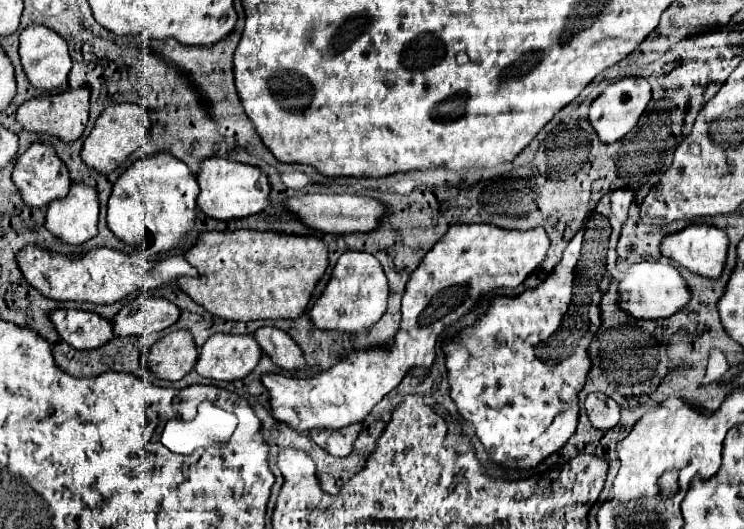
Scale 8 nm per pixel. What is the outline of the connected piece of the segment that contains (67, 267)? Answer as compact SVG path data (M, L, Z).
M25 247L19 255L19 269L23 271L29 285L41 291L49 299L57 301L89 301L95 305L111 305L121 301L139 289L155 289L167 283L175 283L179 277L197 277L197 269L191 267L183 257L171 257L165 261L147 261L143 255L125 255L115 249L95 249L79 259L49 253L39 247Z

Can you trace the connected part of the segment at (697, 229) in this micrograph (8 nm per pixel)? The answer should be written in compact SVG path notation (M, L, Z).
M689 225L685 227L683 231L677 231L677 233L671 233L671 235L665 235L661 239L661 245L659 245L659 251L663 257L675 261L679 267L685 267L697 275L703 275L703 277L719 277L721 271L723 271L723 265L725 265L725 255L727 255L727 235L717 229L717 227L711 227L711 225Z

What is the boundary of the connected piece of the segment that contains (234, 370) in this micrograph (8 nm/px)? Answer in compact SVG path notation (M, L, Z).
M215 333L201 347L195 371L201 377L235 381L247 377L261 359L261 347L253 335Z

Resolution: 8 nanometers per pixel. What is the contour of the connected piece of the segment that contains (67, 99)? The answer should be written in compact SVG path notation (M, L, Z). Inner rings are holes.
M71 89L59 95L51 95L51 97L29 99L17 109L17 123L21 125L21 129L29 133L45 133L45 135L61 139L63 143L75 143L83 135L87 127L87 117L89 117L89 91L87 89Z

